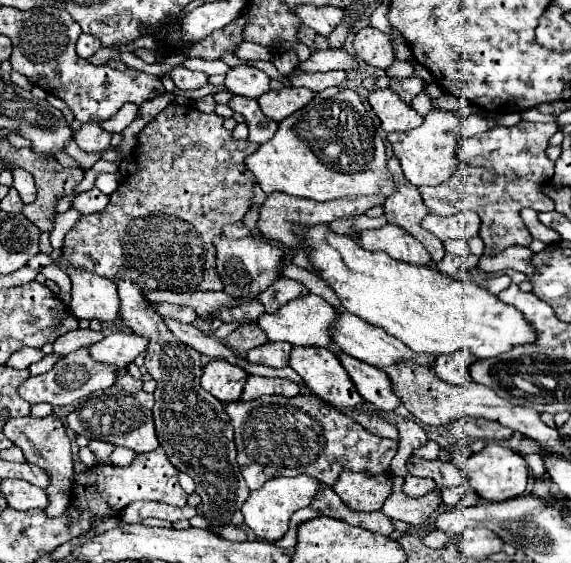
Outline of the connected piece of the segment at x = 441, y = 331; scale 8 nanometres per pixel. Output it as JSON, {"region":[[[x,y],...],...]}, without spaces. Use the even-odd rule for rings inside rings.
{"region":[[[328,225],[296,227],[296,233],[302,235],[302,245],[312,249],[308,259],[336,291],[342,309],[382,327],[414,353],[438,357],[464,349],[474,359],[490,359],[512,347],[536,341],[534,327],[516,307],[502,303],[496,295],[472,281],[452,279],[426,265],[410,265],[394,261],[384,253],[364,251],[358,241],[332,233]]]}

